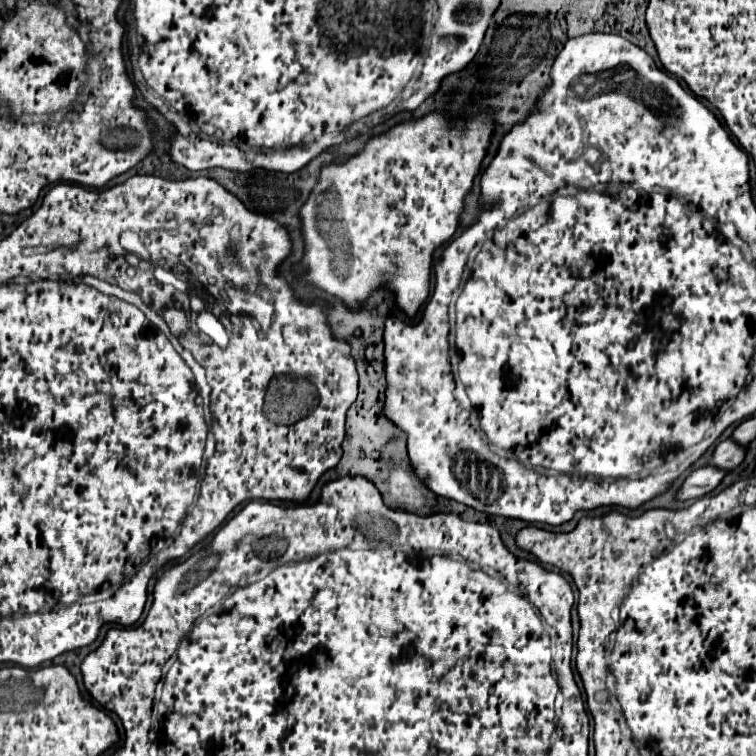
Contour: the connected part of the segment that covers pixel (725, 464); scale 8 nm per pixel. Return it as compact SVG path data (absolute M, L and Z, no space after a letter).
M723 440L715 446L715 450L711 454L711 466L719 468L719 470L731 470L731 468L739 466L743 458L745 458L743 446L735 444L733 440Z

